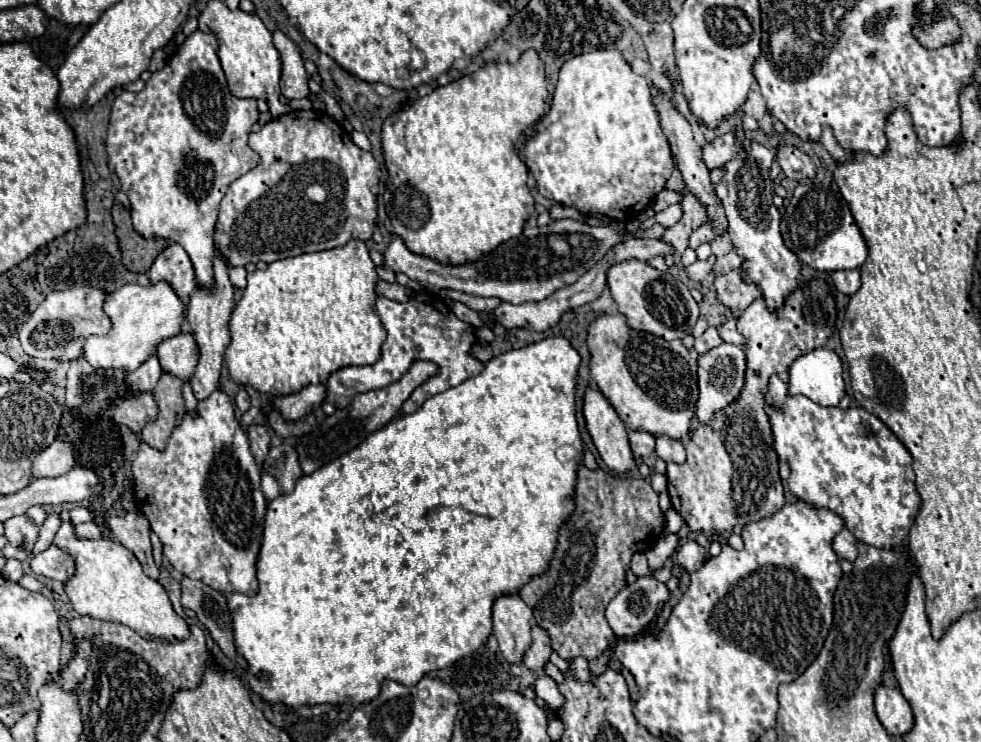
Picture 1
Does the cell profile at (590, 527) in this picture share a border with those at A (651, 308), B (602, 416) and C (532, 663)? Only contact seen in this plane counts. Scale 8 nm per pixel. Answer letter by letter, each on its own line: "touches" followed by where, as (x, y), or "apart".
A: apart
B: touches (618, 474)
C: touches (547, 635)

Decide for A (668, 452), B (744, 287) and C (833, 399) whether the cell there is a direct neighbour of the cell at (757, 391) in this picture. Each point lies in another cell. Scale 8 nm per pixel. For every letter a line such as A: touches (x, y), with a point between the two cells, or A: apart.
A: touches (686, 456)
B: touches (750, 303)
C: touches (803, 353)

